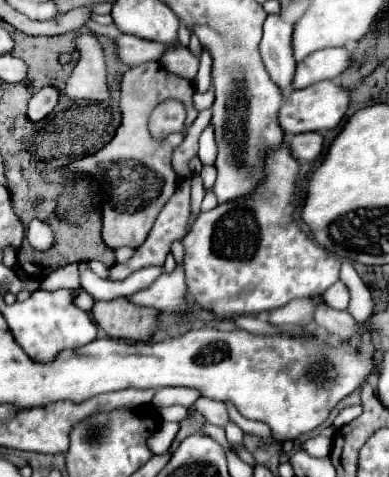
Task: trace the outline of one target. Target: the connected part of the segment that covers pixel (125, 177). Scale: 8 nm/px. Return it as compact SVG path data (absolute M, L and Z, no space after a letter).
M149 61L129 69L121 79L121 113L123 121L111 139L101 151L91 157L83 157L73 161L69 171L81 171L91 175L101 193L101 211L103 211L103 241L111 249L133 247L137 249L147 239L159 211L169 201L169 197L177 189L177 173L171 165L171 153L181 143L183 135L169 135L165 141L155 141L147 129L147 119L151 111L165 99L177 99L187 109L185 125L191 125L199 115L193 107L195 87L189 79L173 75L157 65L157 61Z

